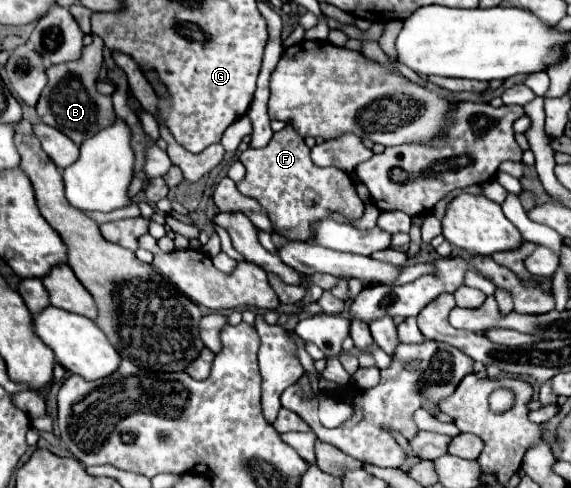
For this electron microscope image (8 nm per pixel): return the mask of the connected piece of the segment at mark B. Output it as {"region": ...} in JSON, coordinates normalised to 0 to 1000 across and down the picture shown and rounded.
{"region":[[[161,68],[159,72],[161,90],[147,98],[140,123],[95,131],[81,143],[84,172],[67,205],[67,217],[63,217],[67,238],[77,254],[105,266],[137,299],[147,291],[147,283],[165,279],[168,270],[175,270],[175,262],[189,258],[203,242],[200,221],[196,221],[196,201],[172,193],[172,184],[168,184],[168,168],[172,168],[179,123],[182,123],[182,111],[179,111],[182,90],[175,76]]]}

